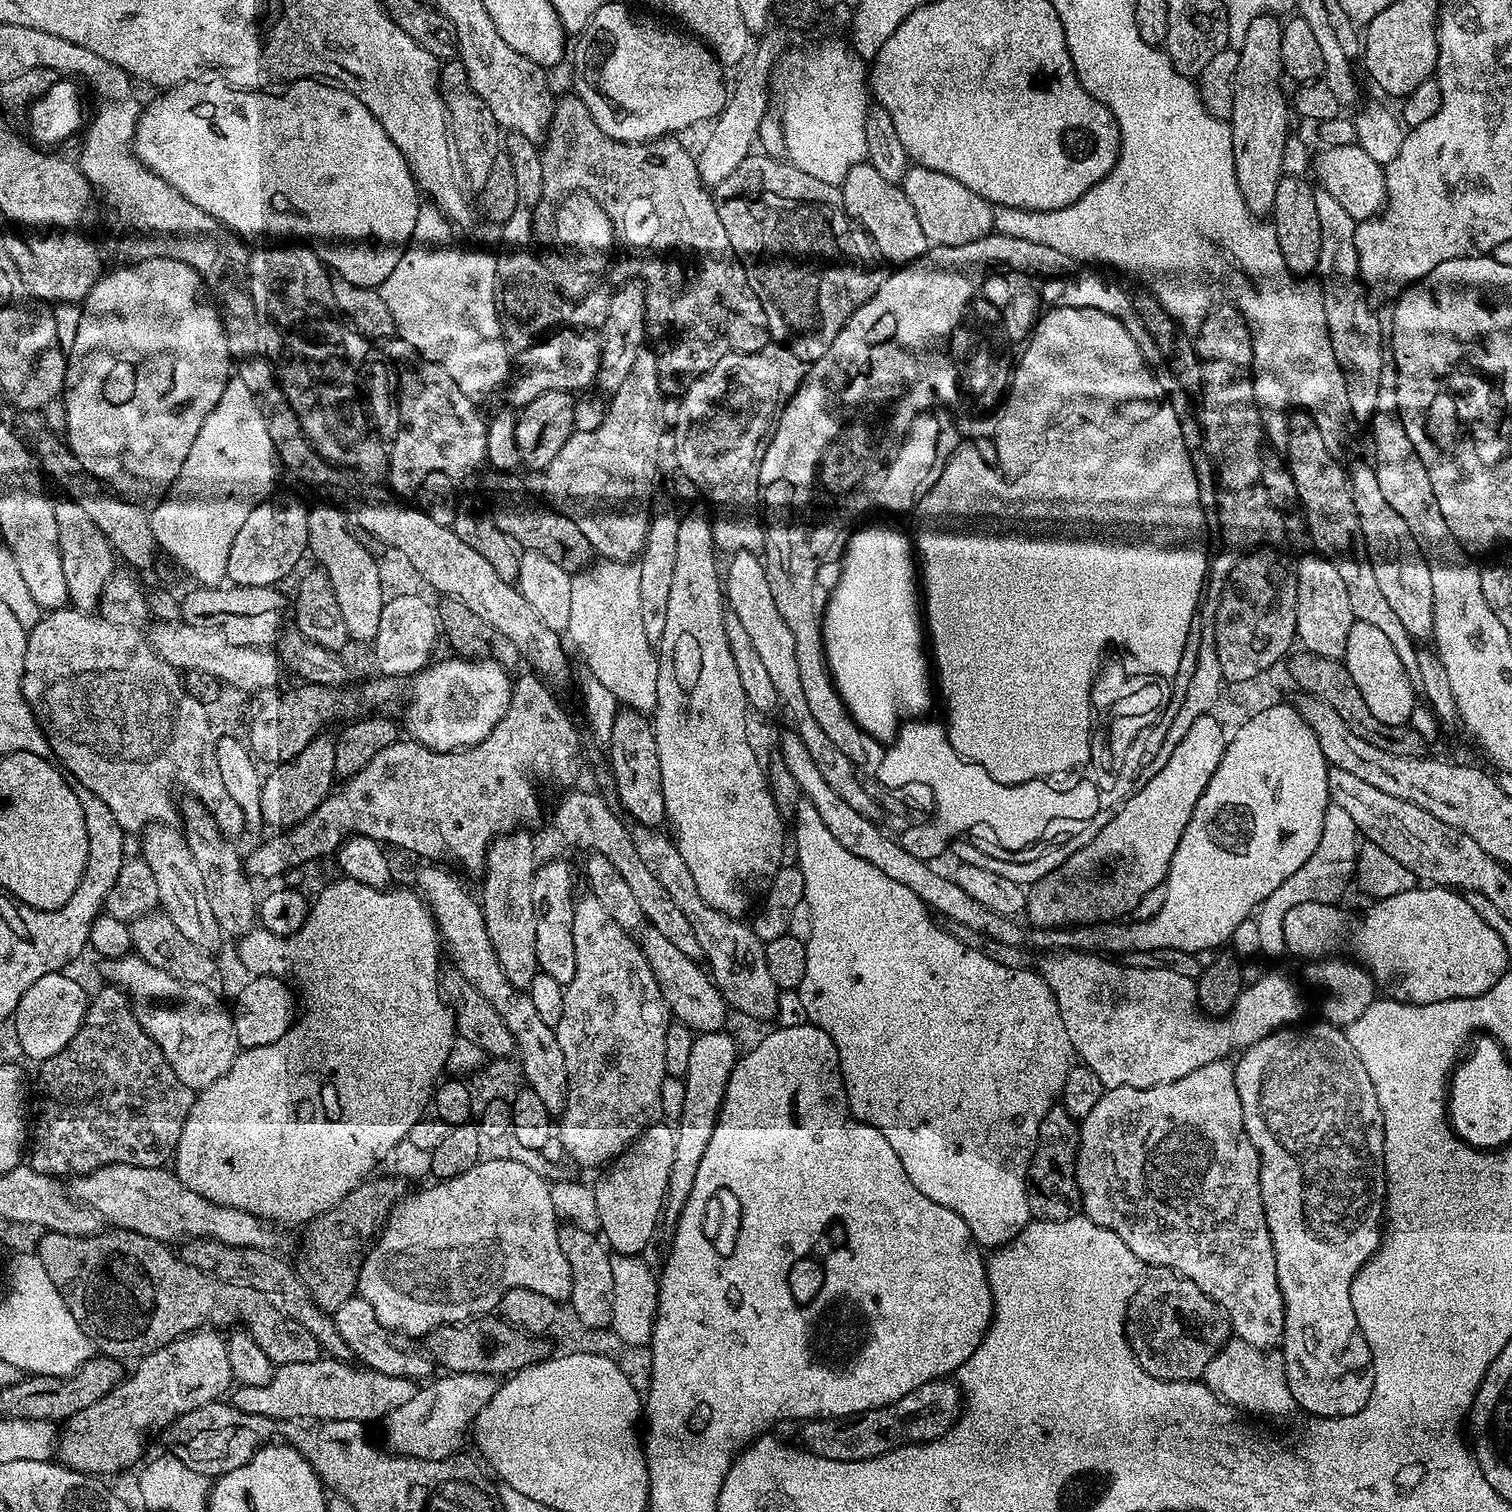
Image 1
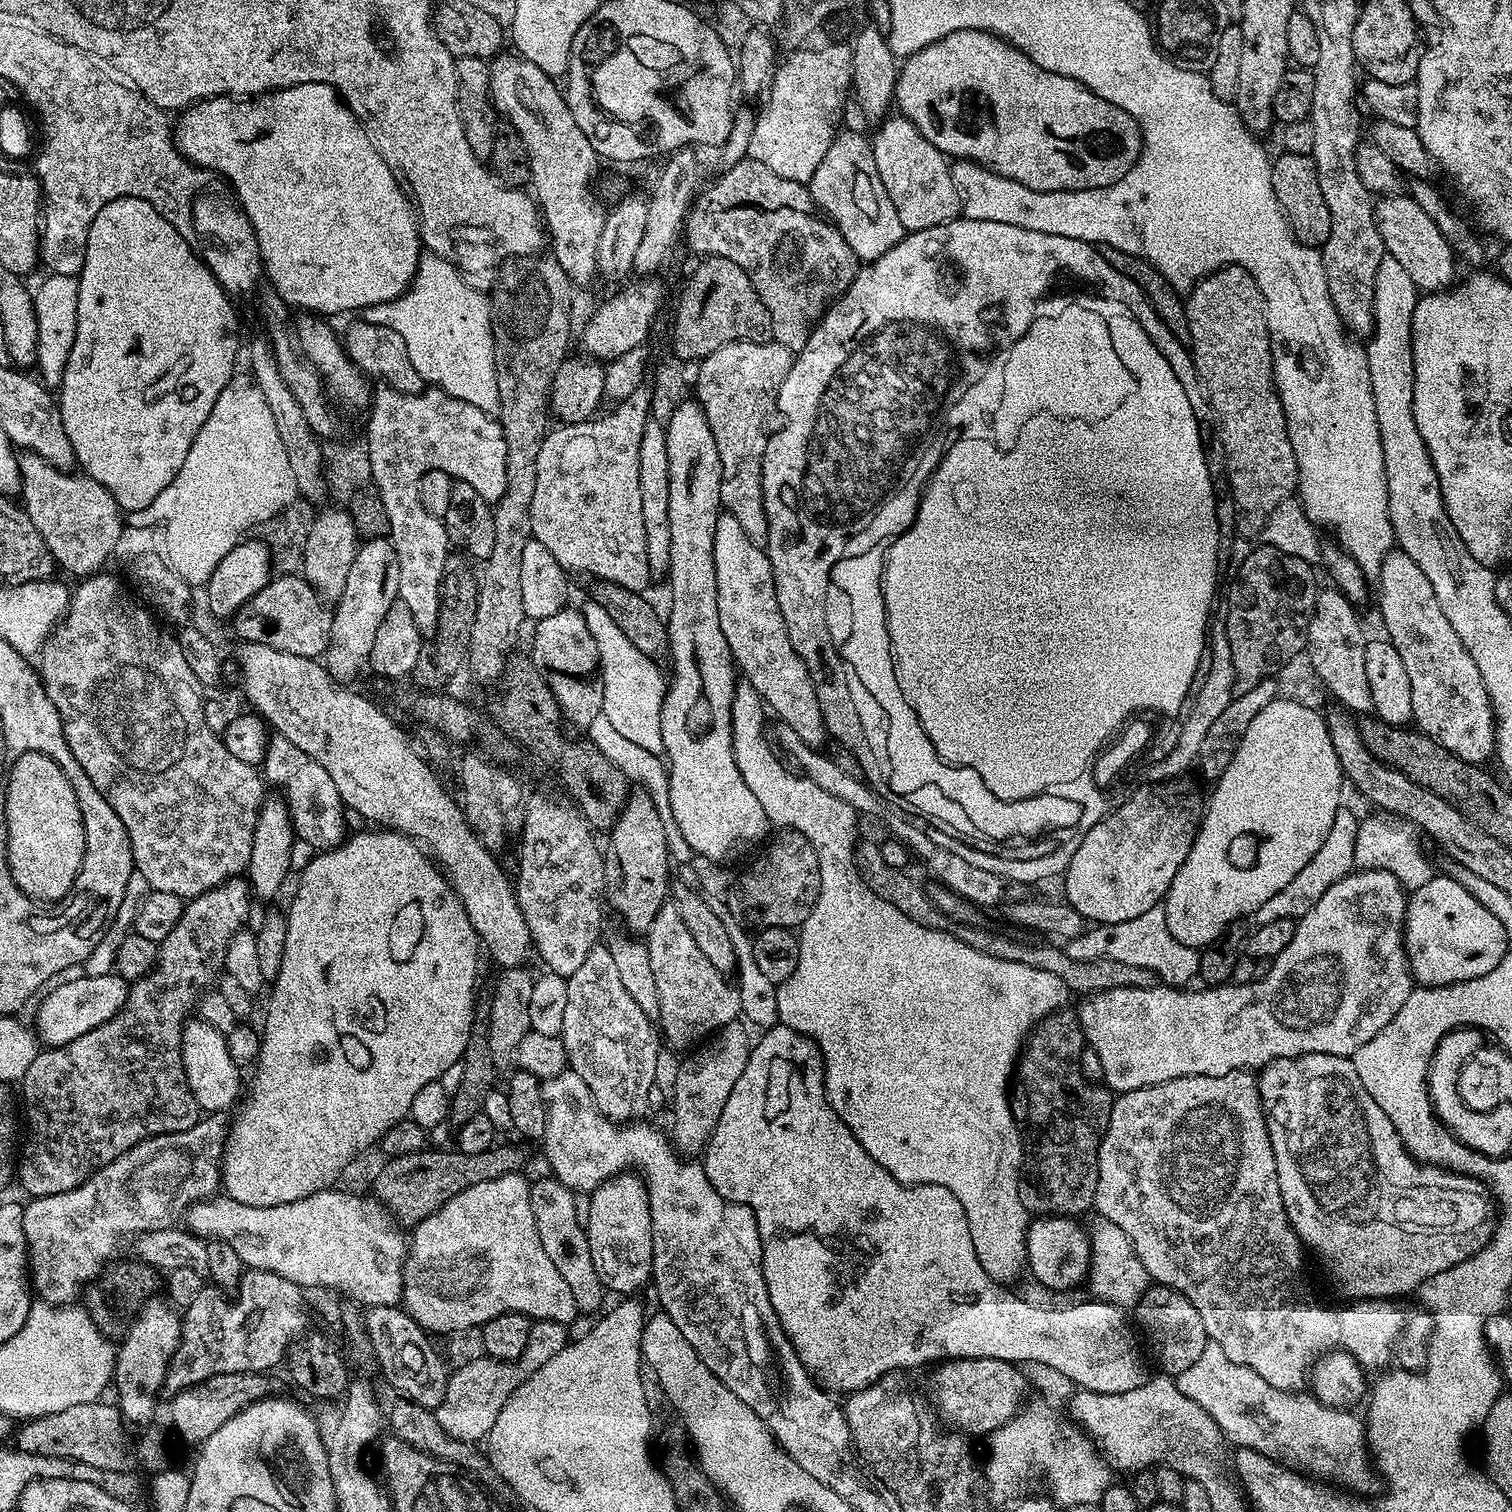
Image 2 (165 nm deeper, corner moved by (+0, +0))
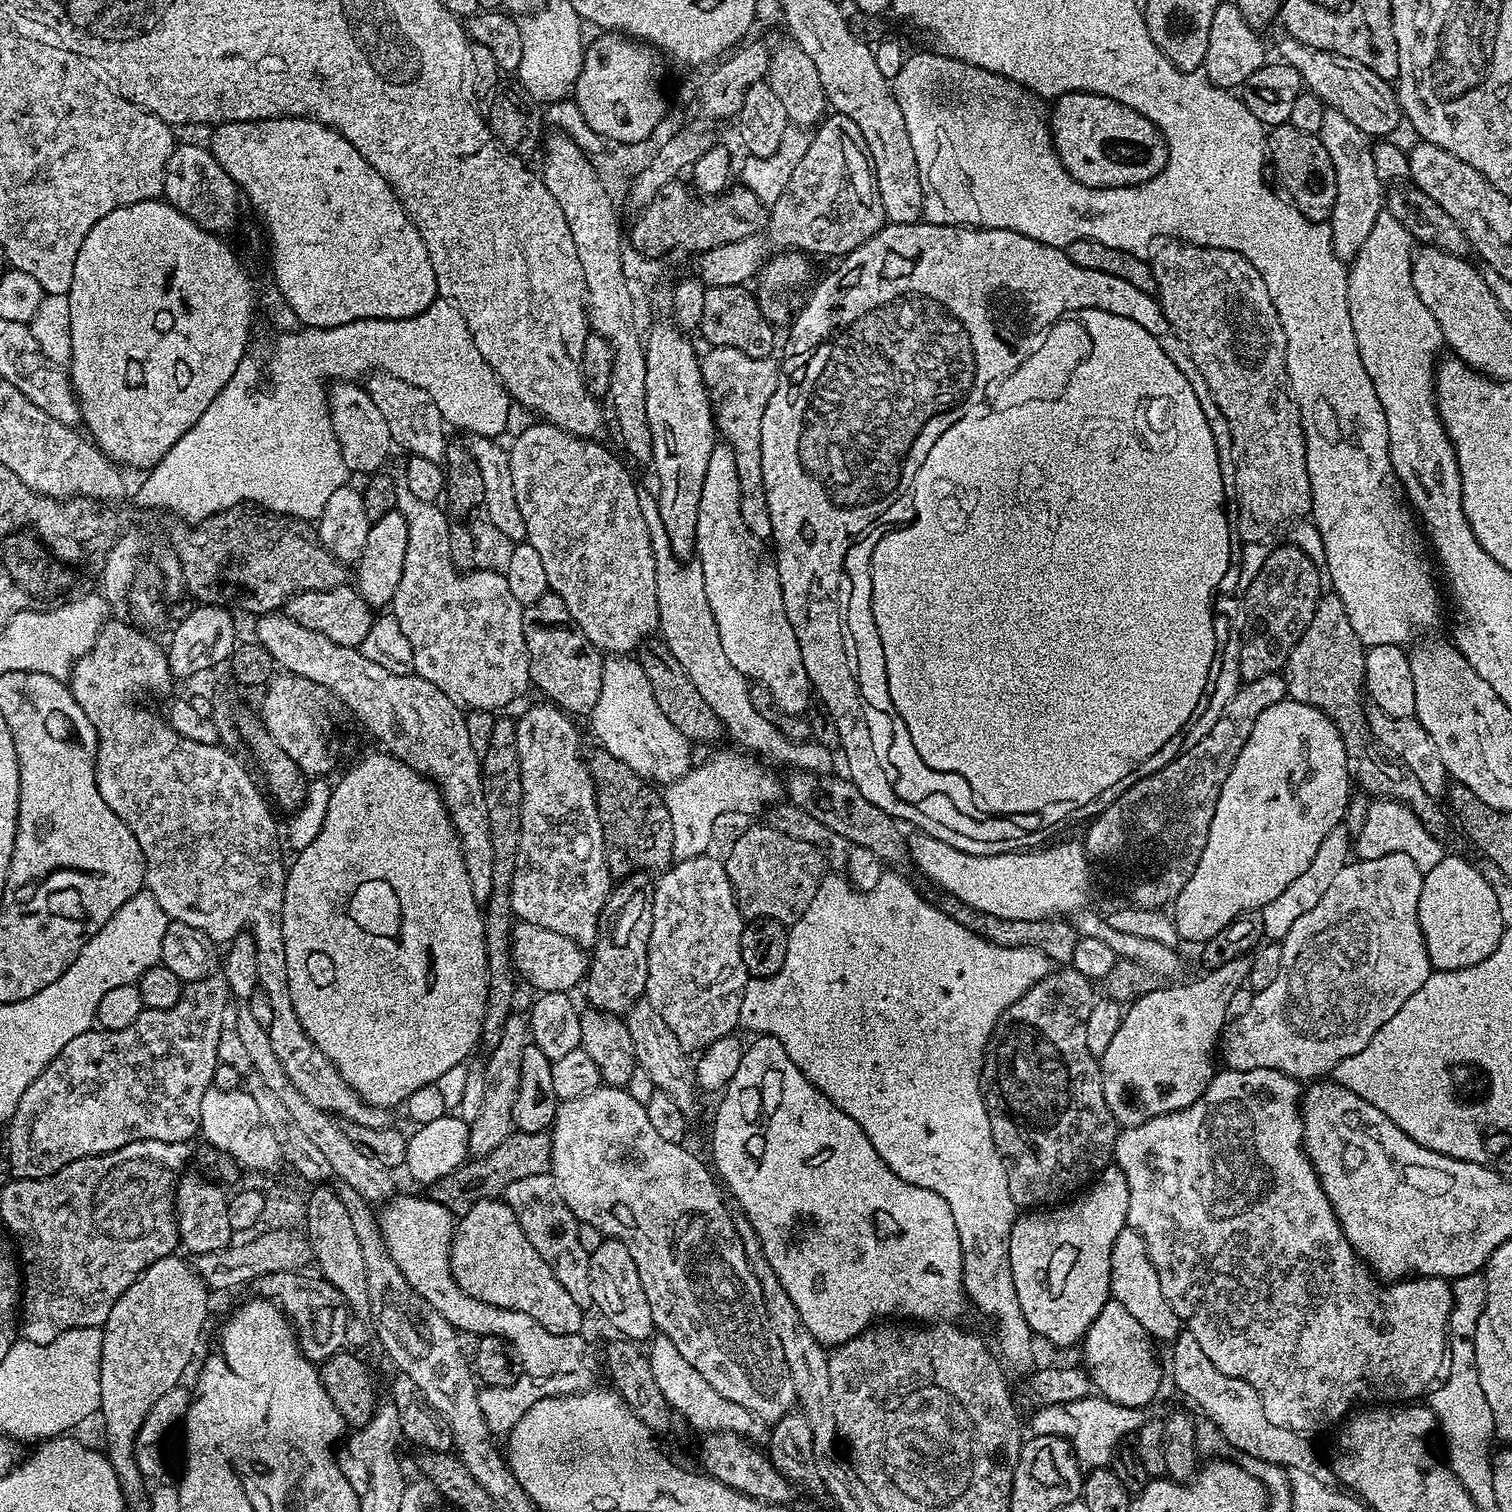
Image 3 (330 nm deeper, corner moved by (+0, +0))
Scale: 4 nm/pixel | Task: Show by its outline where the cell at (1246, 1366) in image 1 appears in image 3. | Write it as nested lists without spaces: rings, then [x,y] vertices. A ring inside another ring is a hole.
[[[1181,1331],[1172,1348],[1172,1380],[1176,1388],[1184,1396],[1189,1396],[1201,1408],[1203,1419],[1214,1422],[1214,1426],[1222,1434],[1229,1449],[1237,1453],[1253,1455],[1264,1462],[1276,1463],[1279,1467],[1294,1470],[1306,1470],[1306,1474],[1314,1474],[1314,1478],[1325,1482],[1331,1481],[1333,1469],[1320,1461],[1316,1448],[1307,1435],[1294,1430],[1282,1430],[1282,1426],[1274,1426],[1270,1418],[1266,1418],[1266,1410],[1262,1410],[1262,1398],[1246,1382],[1238,1378],[1230,1378],[1230,1374],[1222,1374],[1210,1358],[1206,1358],[1202,1346],[1198,1346],[1198,1338],[1188,1331]]]

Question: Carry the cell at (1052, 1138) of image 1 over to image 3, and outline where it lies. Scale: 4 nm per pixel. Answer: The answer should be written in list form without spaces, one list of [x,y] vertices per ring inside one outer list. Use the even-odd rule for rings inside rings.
[[[1060,966],[1049,971],[1047,976],[1042,977],[1034,986],[1030,986],[1030,990],[1026,990],[1026,994],[1022,994],[1022,998],[1018,998],[1018,1002],[1011,1004],[998,1018],[988,1043],[988,1050],[984,1054],[984,1065],[980,1068],[980,1090],[984,1094],[986,1114],[990,1118],[990,1134],[994,1134],[996,1148],[1008,1165],[1010,1198],[1014,1198],[1016,1207],[1020,1210],[1040,1210],[1045,1206],[1056,1206],[1067,1201],[1069,1197],[1079,1193],[1085,1185],[1095,1180],[1114,1160],[1118,1125],[1110,1114],[1110,1106],[1106,1106],[1099,1059],[1090,1054],[1086,1046],[1086,1018],[1090,1018],[1090,1006],[1098,999],[1097,993],[1092,993],[1092,988],[1094,988],[1093,981],[1083,976],[1077,968]]]

